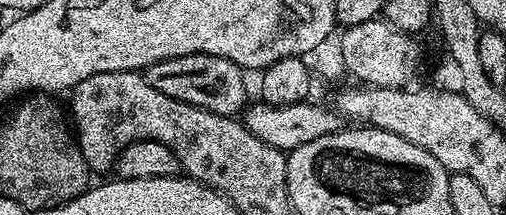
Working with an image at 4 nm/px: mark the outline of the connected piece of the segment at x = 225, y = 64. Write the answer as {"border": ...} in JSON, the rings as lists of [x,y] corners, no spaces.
{"border":[[[193,54],[160,60],[156,64],[147,66],[144,76],[148,84],[156,88],[156,92],[164,92],[164,96],[172,96],[176,100],[198,106],[201,110],[207,110],[213,114],[238,116],[245,111],[248,105],[247,75],[235,62],[220,56]]]}

